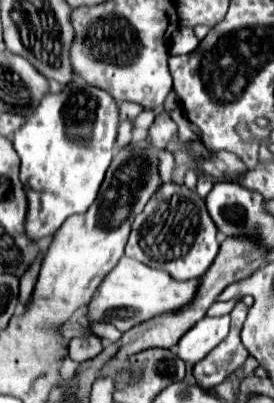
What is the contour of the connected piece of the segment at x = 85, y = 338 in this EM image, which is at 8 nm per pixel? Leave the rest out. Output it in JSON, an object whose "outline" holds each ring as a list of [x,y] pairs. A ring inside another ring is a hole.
{"outline":[[[82,335],[70,341],[70,359],[80,365],[88,359],[94,359],[102,351],[102,341],[96,335]]]}

